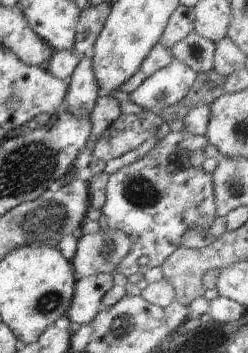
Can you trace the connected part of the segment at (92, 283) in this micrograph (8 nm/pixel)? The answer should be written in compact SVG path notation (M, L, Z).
M98 273L75 282L67 316L76 325L91 324L100 310L104 295L114 286L112 273Z

